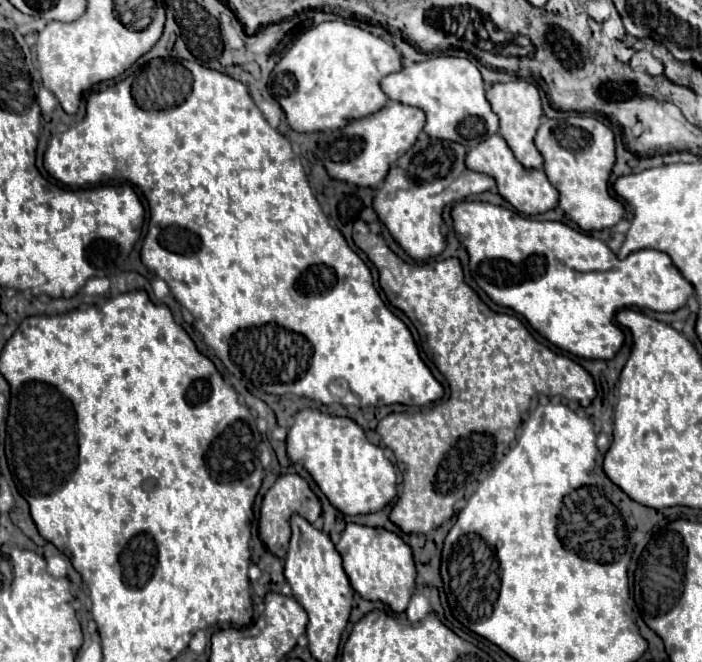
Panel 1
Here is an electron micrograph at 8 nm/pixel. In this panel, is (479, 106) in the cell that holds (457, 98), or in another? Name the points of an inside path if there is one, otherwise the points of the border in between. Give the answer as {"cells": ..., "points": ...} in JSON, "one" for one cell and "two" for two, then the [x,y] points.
{"cells":"one","points":[[468,102]]}

